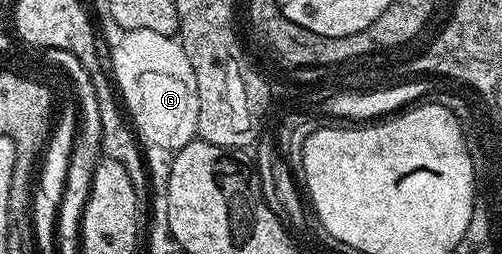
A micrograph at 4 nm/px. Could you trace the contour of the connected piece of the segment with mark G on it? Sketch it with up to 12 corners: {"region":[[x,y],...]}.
{"region":[[127,30],[112,78],[137,137],[195,141],[200,96],[181,41]]}

